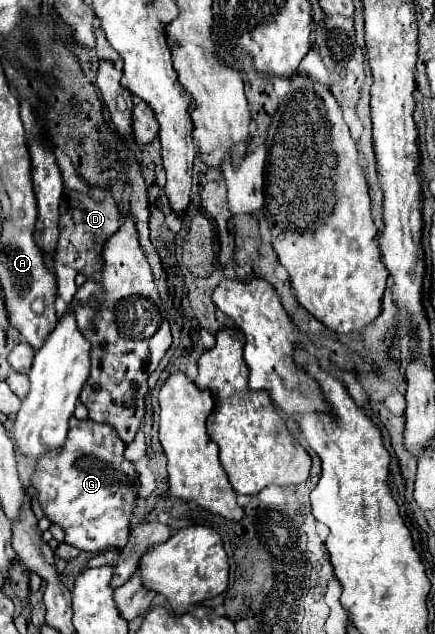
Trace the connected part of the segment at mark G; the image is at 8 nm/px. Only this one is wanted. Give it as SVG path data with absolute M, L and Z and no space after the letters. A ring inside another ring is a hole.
M73 416L63 446L51 450L51 454L43 458L43 464L35 466L31 476L35 496L45 516L63 528L67 544L85 552L123 548L127 544L139 474L135 464L123 456L125 448L127 444L119 440L113 426Z

